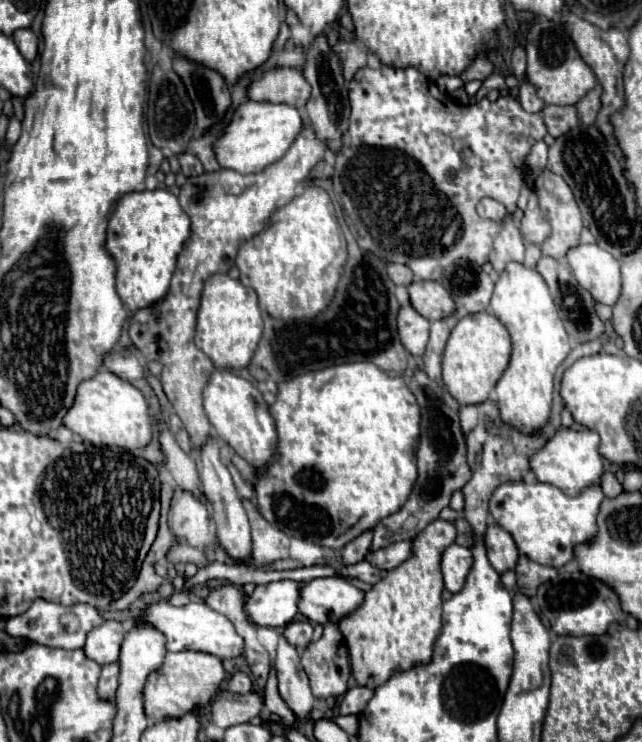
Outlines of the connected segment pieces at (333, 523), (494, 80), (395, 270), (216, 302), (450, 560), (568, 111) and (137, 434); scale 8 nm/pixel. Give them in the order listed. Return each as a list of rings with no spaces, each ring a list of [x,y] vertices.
[[[348,362],[338,368],[300,374],[278,384],[270,416],[274,418],[278,432],[276,460],[264,470],[254,470],[254,494],[258,512],[272,526],[286,530],[286,534],[294,538],[328,548],[342,548],[356,536],[354,526],[364,514],[394,514],[408,498],[416,480],[416,438],[408,436],[398,442],[398,434],[420,434],[420,412],[402,376],[390,376],[372,362]]]
[[[493,73],[490,75],[486,80],[483,81],[482,87],[477,92],[477,95],[475,95],[475,98],[477,100],[481,100],[487,94],[492,90],[503,90],[503,89],[509,89],[505,84],[505,79],[499,74]]]
[[[388,262],[386,264],[386,270],[388,270],[388,276],[394,284],[402,284],[402,286],[408,286],[412,280],[414,280],[414,274],[412,270],[406,266],[406,264],[396,264],[396,262]]]
[[[212,274],[206,278],[198,320],[196,320],[196,346],[214,362],[216,368],[244,368],[248,366],[258,340],[262,336],[262,314],[258,308],[256,292],[246,288],[240,280],[228,274]]]
[[[450,544],[442,554],[442,576],[444,576],[444,588],[452,594],[458,592],[464,586],[464,580],[472,566],[472,554],[468,548],[460,544]]]
[[[546,104],[542,108],[542,118],[544,118],[544,124],[546,124],[548,132],[554,138],[562,136],[564,132],[568,132],[568,128],[574,128],[580,122],[576,106],[552,106],[552,104]]]
[[[100,368],[94,378],[78,384],[74,404],[62,418],[62,424],[92,444],[120,446],[128,450],[142,448],[152,438],[152,418],[144,394],[106,368]]]

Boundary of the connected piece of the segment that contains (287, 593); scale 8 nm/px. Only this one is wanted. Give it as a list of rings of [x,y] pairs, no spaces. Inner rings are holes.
[[[290,580],[256,586],[244,602],[246,620],[252,626],[282,628],[296,616],[298,584]]]

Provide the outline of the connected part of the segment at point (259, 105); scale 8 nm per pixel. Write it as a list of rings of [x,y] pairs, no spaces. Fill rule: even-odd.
[[[244,102],[236,108],[230,124],[214,142],[214,154],[222,168],[236,170],[240,174],[254,174],[264,170],[268,164],[280,160],[290,144],[296,140],[302,128],[302,116],[288,104],[272,102]]]

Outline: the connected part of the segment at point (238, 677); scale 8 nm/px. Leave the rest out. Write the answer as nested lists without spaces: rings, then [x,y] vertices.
[[[234,672],[228,678],[228,690],[236,694],[248,694],[252,690],[252,680],[244,672]]]

